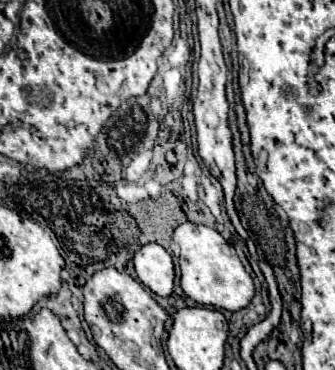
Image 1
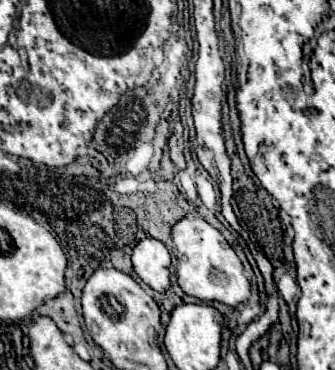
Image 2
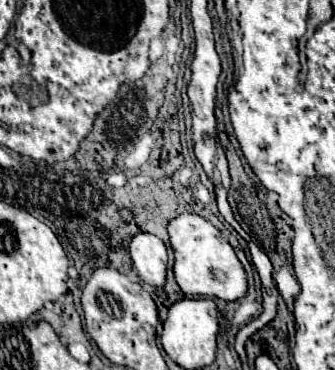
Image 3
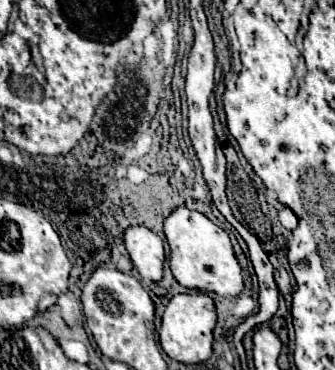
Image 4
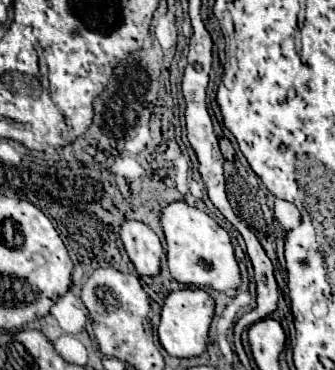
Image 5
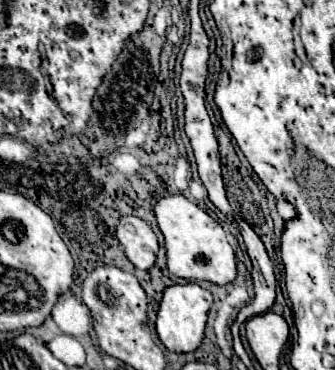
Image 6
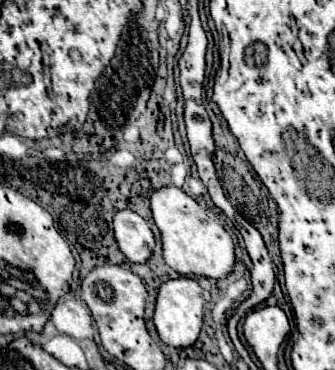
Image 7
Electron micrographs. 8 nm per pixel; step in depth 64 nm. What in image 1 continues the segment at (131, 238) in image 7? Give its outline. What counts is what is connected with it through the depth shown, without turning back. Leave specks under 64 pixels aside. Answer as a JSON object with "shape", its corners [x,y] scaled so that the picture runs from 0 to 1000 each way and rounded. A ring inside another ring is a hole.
{"shape":[[[442,654],[400,686],[400,724],[430,773],[472,800],[513,795],[519,714],[513,692],[466,654]]]}

